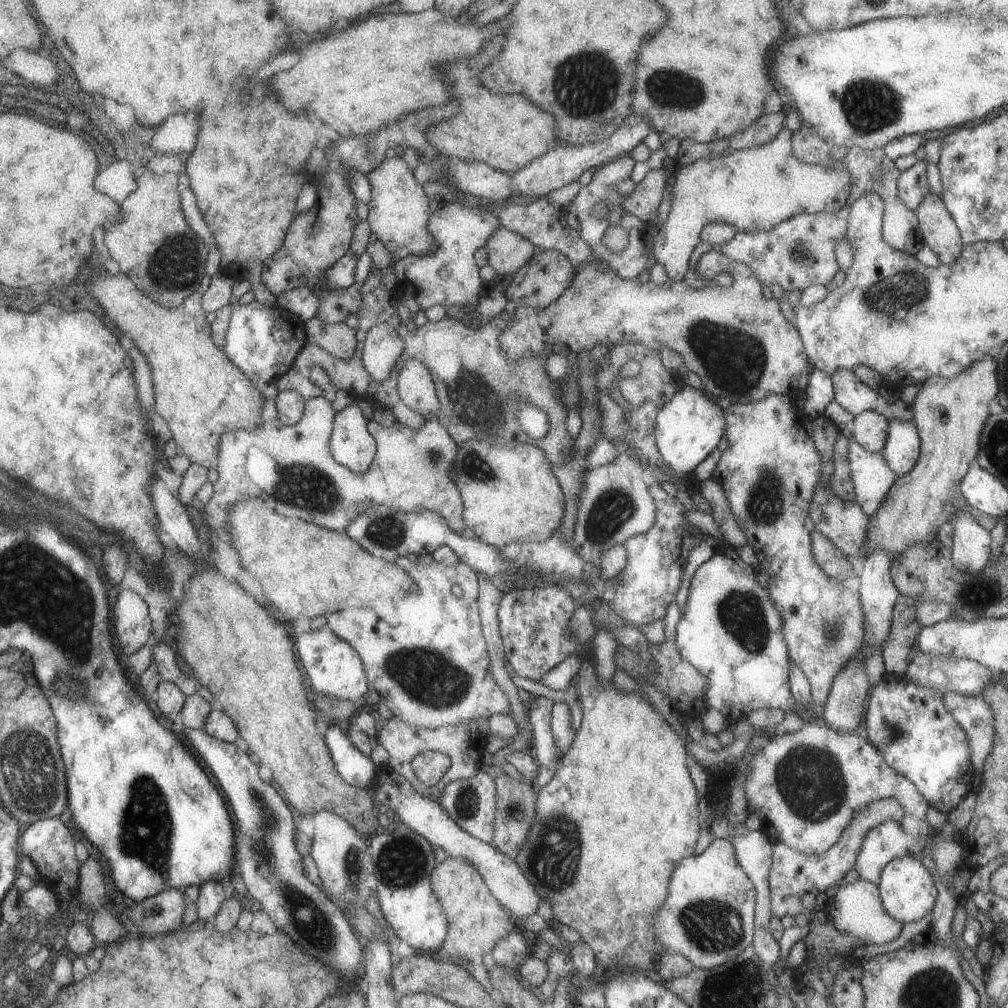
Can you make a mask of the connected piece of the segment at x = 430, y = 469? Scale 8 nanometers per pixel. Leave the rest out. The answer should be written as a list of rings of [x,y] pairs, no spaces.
[[[409,359],[403,363],[397,377],[397,395],[410,410],[421,416],[421,427],[413,430],[395,420],[394,425],[385,428],[372,419],[367,420],[365,429],[375,439],[377,451],[369,468],[361,474],[347,470],[343,465],[334,461],[331,456],[329,439],[335,411],[331,409],[328,396],[305,398],[303,416],[294,425],[284,425],[278,419],[274,399],[266,399],[262,404],[261,422],[254,431],[239,429],[220,436],[215,468],[218,477],[215,484],[212,485],[211,499],[204,506],[205,525],[214,537],[232,545],[227,524],[231,505],[258,496],[269,506],[269,510],[273,510],[281,516],[313,522],[317,526],[340,533],[345,532],[346,526],[373,504],[373,506],[385,505],[401,512],[436,512],[446,520],[449,528],[459,535],[466,528],[463,517],[459,514],[463,502],[455,481],[450,475],[457,444],[449,436],[447,429],[438,421],[440,402],[437,400],[434,386],[431,374],[424,364],[415,359]]]

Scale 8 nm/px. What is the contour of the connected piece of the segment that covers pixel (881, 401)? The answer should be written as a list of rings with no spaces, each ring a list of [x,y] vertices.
[[[835,369],[830,377],[835,402],[849,414],[855,416],[863,411],[875,411],[887,420],[908,421],[912,418],[912,410],[903,401],[888,403],[878,392],[863,384],[851,369]]]

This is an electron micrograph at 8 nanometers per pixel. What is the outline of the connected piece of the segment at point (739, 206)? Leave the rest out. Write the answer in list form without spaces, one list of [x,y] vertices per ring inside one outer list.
[[[783,126],[772,141],[721,157],[697,159],[687,166],[677,162],[676,154],[671,157],[668,219],[661,228],[647,223],[643,236],[669,279],[684,280],[690,254],[701,241],[700,230],[707,223],[723,223],[741,232],[768,231],[796,214],[835,212],[848,201],[850,176],[844,165],[832,163],[825,169],[802,163],[792,153],[791,139],[792,132]]]

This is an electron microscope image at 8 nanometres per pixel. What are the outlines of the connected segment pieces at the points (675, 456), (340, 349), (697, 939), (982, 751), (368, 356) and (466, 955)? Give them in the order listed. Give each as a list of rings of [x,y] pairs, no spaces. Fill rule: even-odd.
[[[680,385],[671,400],[658,410],[654,426],[654,441],[661,458],[664,460],[664,469],[681,475],[693,471],[724,436],[725,423],[723,409],[713,402],[705,391],[693,389],[689,385]]]
[[[317,317],[304,322],[307,343],[321,347],[332,360],[346,360],[356,351],[356,334],[347,324],[326,323]]]
[[[714,838],[701,854],[681,859],[671,873],[667,898],[653,918],[656,939],[667,952],[689,960],[693,968],[723,964],[752,944],[755,893],[737,862],[731,840]]]
[[[945,693],[944,707],[963,729],[970,750],[969,760],[973,773],[979,774],[993,740],[993,715],[983,698],[959,693]]]
[[[374,324],[366,332],[359,363],[374,382],[382,383],[397,364],[403,349],[401,337],[390,324]]]
[[[445,856],[433,868],[430,881],[431,890],[446,916],[448,929],[441,947],[449,956],[469,963],[473,956],[483,957],[490,953],[500,938],[516,928],[514,919],[501,903],[493,898],[482,876],[479,876],[473,865],[466,860]]]

